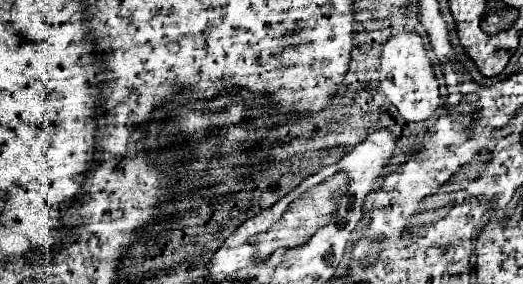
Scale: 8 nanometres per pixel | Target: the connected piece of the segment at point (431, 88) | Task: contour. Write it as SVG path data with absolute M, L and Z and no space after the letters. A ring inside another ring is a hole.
M417 31L393 35L383 43L380 66L380 89L385 97L399 109L407 121L427 121L441 105L441 89L435 69L429 61L423 37Z

